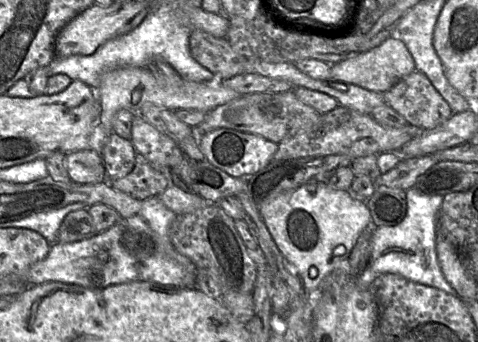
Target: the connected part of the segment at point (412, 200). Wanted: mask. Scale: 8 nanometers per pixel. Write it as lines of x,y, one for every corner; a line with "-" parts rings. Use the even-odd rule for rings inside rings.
412,187
406,190
406,202
406,215
398,225
378,227
374,231
368,270
376,276
384,273
398,274
410,281
456,295
443,275
436,252
437,217
443,196
426,195

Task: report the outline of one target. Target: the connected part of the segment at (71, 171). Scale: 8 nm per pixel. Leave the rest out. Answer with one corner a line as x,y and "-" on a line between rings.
88,148
66,154
69,178
76,183
102,183
108,180
102,155

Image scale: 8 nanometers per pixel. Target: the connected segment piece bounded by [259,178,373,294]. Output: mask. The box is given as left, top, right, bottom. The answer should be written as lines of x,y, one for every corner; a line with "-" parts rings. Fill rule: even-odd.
314,178
297,189
285,192
259,208
273,241
290,267
293,275
298,275
307,294
316,290
322,280
336,268
348,262
348,257
361,232
373,222
366,202
356,199
350,191
331,188
327,182

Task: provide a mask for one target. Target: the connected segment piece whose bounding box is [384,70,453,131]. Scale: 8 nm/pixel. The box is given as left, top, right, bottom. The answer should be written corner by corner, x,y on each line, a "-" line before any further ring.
415,70
384,92
385,103
406,121
430,131
448,120
453,112
422,72

